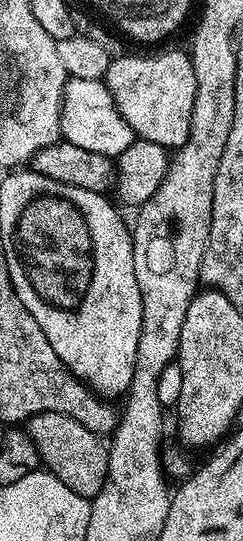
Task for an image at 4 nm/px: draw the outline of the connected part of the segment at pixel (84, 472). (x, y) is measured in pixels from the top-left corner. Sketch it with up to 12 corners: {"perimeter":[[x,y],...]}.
{"perimeter":[[77,418],[25,421],[40,465],[73,494],[105,486],[108,445]]}

